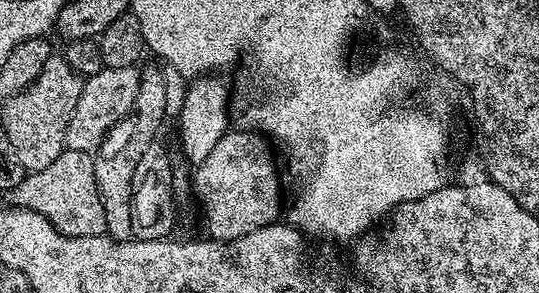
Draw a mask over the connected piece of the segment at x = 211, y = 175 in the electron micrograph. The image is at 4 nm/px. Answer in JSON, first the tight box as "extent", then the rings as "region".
{"extent":[192,131,282,241],"region":[[[227,131],[192,173],[192,193],[202,204],[206,220],[205,236],[215,241],[240,239],[240,235],[273,225],[282,209],[282,185],[270,154],[271,142],[257,131],[234,132]]]}

